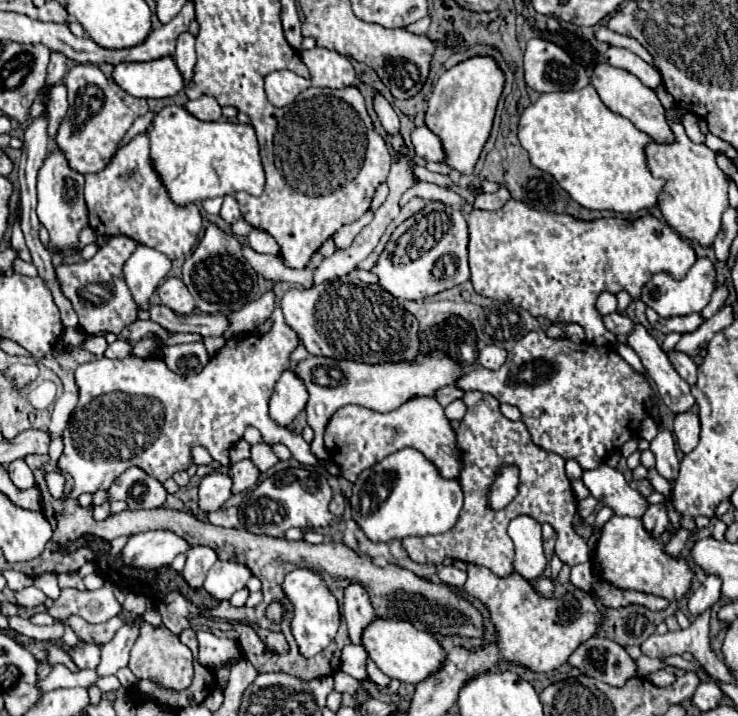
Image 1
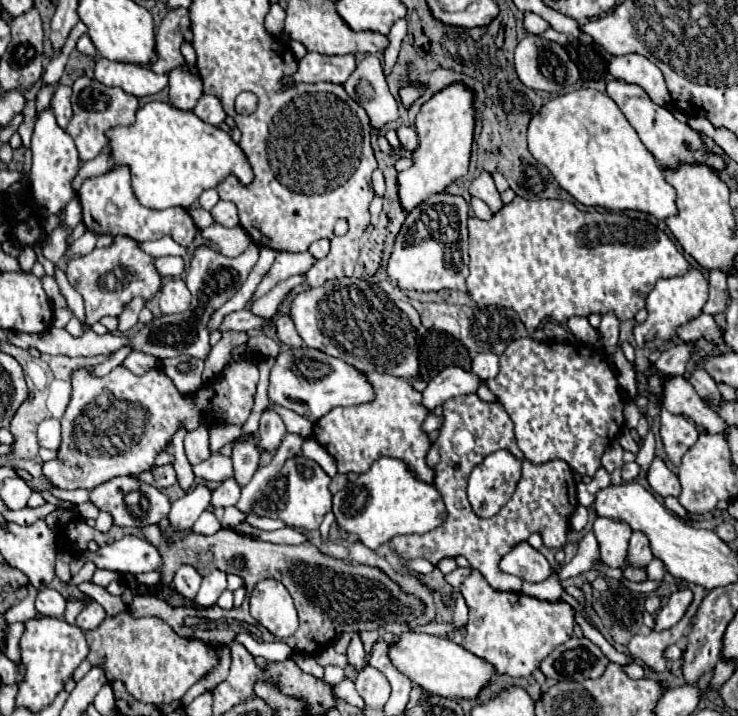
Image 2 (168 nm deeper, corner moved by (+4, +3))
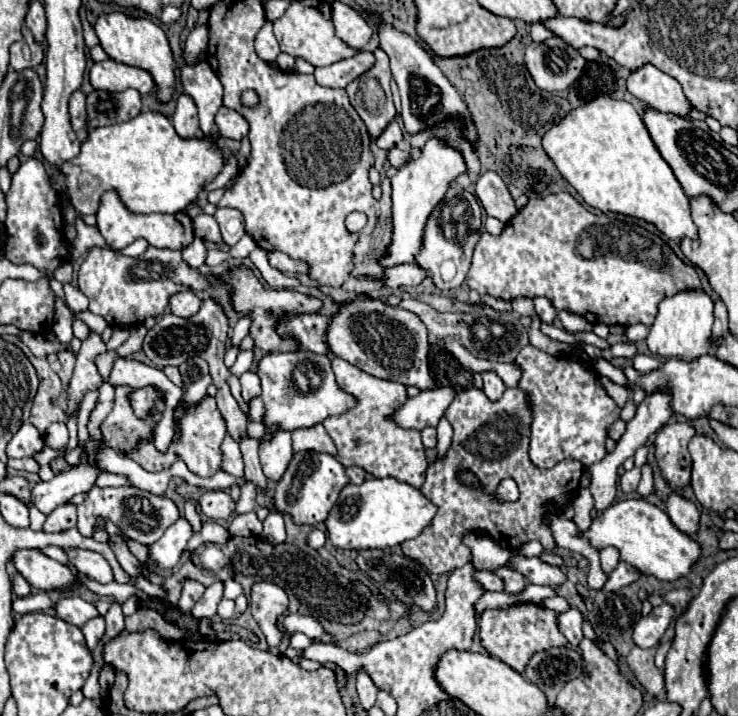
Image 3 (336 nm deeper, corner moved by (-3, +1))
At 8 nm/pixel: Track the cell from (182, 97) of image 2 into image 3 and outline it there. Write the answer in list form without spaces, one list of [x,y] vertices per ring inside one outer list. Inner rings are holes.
[[[181,94],[177,100],[177,110],[171,118],[175,132],[181,138],[197,138],[199,134],[199,120],[197,120],[197,106],[191,96]]]

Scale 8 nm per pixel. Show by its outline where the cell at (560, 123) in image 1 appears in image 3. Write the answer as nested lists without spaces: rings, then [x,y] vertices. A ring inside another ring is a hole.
[[[599,96],[565,116],[559,124],[549,128],[543,136],[543,148],[547,156],[555,162],[561,176],[583,196],[583,200],[601,210],[601,212],[615,212],[633,218],[641,218],[651,222],[661,230],[667,238],[681,244],[683,238],[691,238],[697,244],[697,226],[691,218],[689,198],[685,196],[681,184],[677,182],[671,166],[661,158],[657,146],[653,144],[641,114],[625,100],[613,100],[609,96]]]

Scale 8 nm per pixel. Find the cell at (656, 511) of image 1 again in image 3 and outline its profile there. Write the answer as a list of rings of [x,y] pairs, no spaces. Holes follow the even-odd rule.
[[[619,562],[619,566],[609,574],[609,578],[607,578],[607,582],[605,582],[605,586],[601,590],[603,592],[615,592],[615,590],[635,582],[639,576],[641,576],[641,572],[637,572],[631,564]]]

